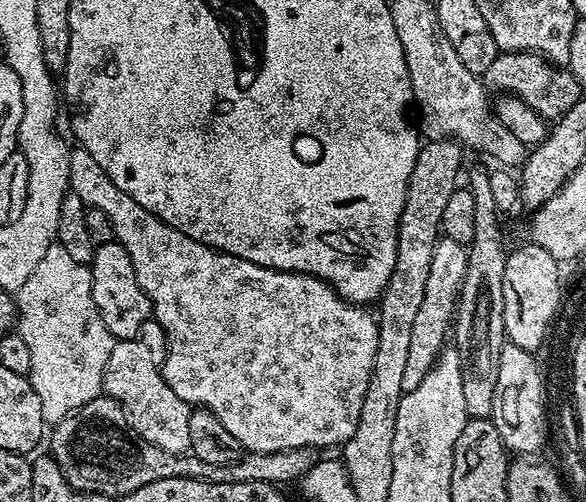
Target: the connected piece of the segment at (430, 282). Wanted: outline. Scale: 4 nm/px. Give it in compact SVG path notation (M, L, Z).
M438 236L435 251L431 259L431 271L427 274L427 291L423 291L423 304L419 306L419 315L411 327L411 347L407 347L407 367L403 374L403 387L406 391L419 387L431 367L437 362L437 356L446 348L445 336L450 336L455 321L457 298L461 295L461 284L467 275L469 250L455 243L455 239Z

